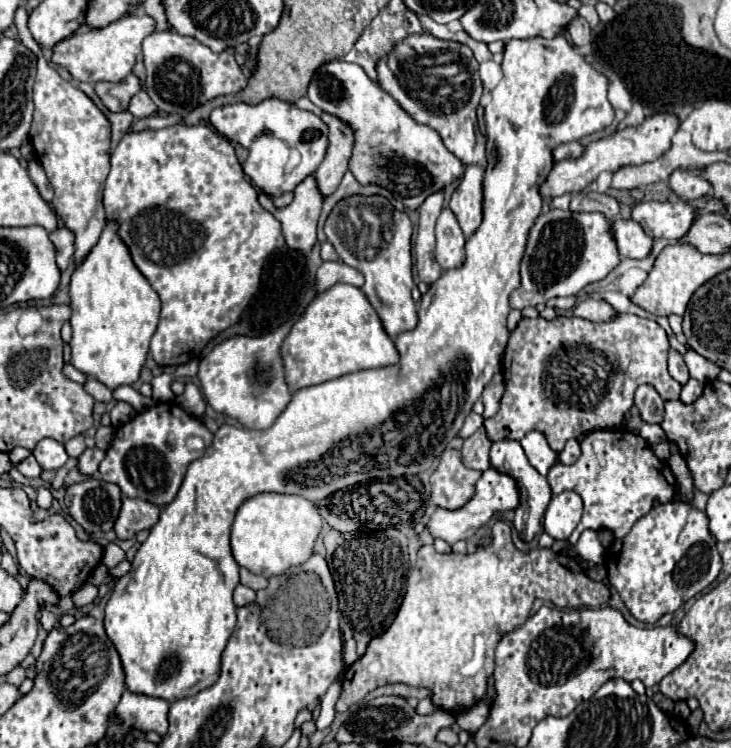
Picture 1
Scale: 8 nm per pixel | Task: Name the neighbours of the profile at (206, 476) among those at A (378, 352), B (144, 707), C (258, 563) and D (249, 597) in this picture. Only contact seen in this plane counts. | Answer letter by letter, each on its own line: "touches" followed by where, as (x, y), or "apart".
A: touches (356, 371)
B: touches (148, 695)
C: touches (248, 499)
D: touches (232, 596)

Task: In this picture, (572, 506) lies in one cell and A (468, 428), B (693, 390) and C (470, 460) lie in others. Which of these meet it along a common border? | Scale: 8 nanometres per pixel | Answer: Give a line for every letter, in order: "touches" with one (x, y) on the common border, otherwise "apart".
A: apart
B: apart
C: apart

